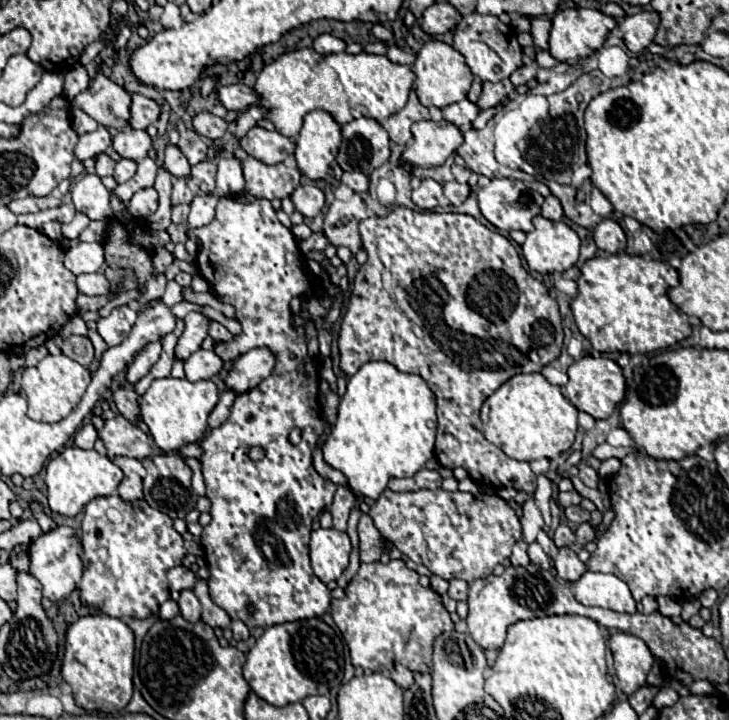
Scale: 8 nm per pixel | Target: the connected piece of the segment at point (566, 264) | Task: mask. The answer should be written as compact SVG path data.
M535 216L535 230L527 234L523 256L531 270L541 274L565 272L579 260L579 236L565 224Z

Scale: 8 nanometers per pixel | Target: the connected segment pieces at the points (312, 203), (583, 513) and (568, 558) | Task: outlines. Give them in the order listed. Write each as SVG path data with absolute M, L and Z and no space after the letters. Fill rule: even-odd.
M307 184L307 186L299 186L293 194L291 194L291 200L295 204L295 208L307 216L307 218L313 218L317 216L323 206L325 206L325 194L313 186L313 184Z
M569 506L565 510L565 516L567 516L569 522L575 522L575 524L585 524L585 522L591 520L591 514L581 506Z
M561 548L559 556L555 558L555 570L561 580L577 582L579 576L583 576L583 572L587 572L589 568L585 562L579 560L579 556L571 548Z

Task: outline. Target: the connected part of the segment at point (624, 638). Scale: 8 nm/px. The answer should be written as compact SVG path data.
M613 634L609 638L609 648L615 660L615 674L619 678L619 688L623 694L631 696L641 686L647 684L647 674L653 664L653 654L647 644L633 634Z

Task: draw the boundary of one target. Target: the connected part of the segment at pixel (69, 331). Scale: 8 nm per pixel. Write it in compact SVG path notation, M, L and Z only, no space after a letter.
M74 315L67 321L67 324L61 328L59 335L65 339L76 333L81 333L82 336L87 336L87 324L78 315Z

